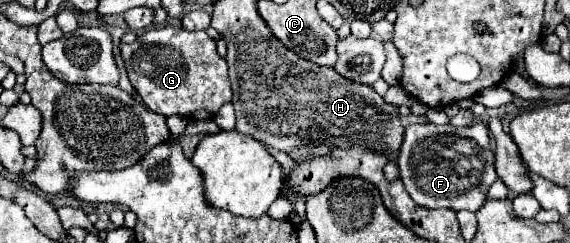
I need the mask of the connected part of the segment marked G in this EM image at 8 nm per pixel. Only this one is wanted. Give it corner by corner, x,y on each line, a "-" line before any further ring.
183,27
151,29
131,45
121,43
121,55
131,85
153,113
181,115
195,121
213,119
221,105
231,101
227,63
217,55
217,45
205,31
187,31

